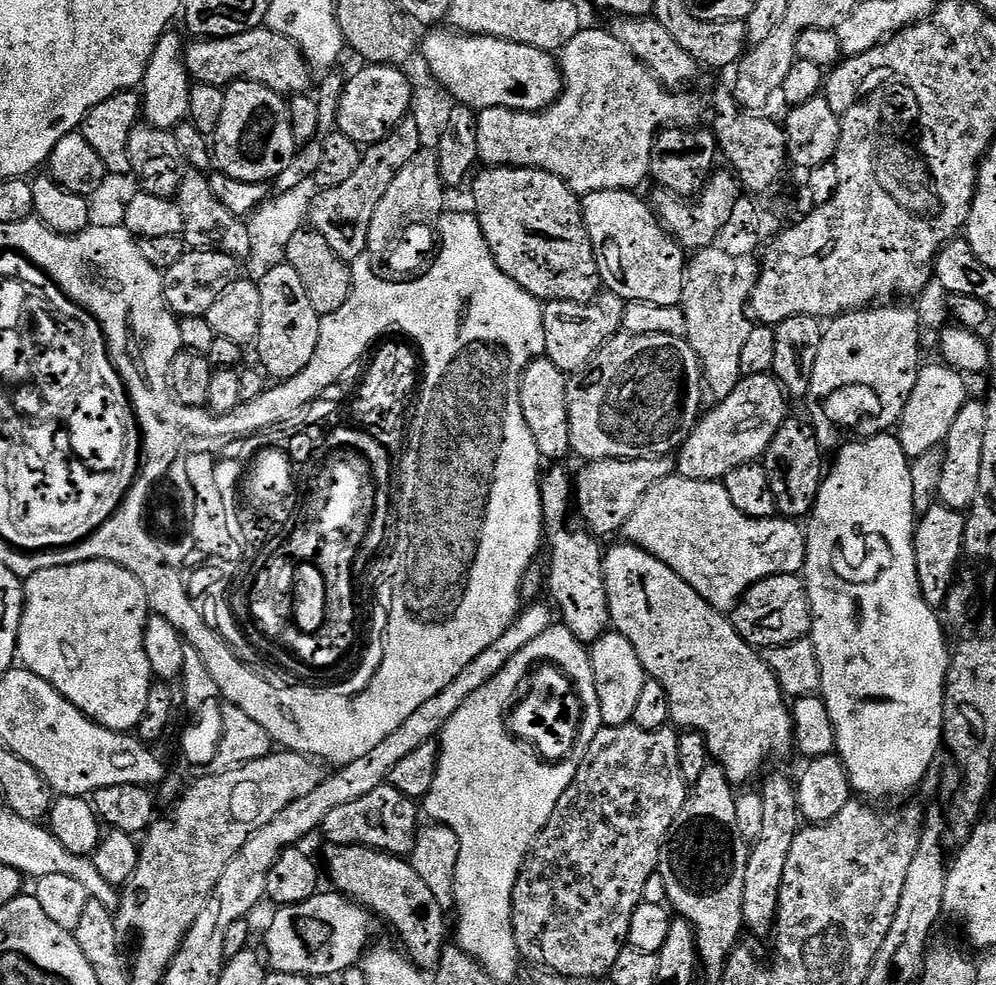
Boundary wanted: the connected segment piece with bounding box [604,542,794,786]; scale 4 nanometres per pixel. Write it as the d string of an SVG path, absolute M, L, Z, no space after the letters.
M619 542L612 549L604 552L604 577L606 578L606 598L610 602L610 618L612 619L612 628L620 632L634 646L634 654L638 654L638 662L642 662L645 673L651 679L662 682L666 694L670 698L671 723L677 729L687 730L689 732L699 732L702 739L708 747L708 755L715 763L720 765L720 769L726 774L728 781L734 786L740 786L747 780L752 780L760 772L760 767L767 762L771 756L784 756L794 748L794 733L792 731L792 713L790 711L789 701L783 689L780 688L779 681L772 673L770 666L762 658L761 653L748 644L740 635L736 633L735 626L731 619L725 613L719 612L714 606L710 606L701 598L692 587L690 587L681 576L666 562L654 558L650 553L637 548L634 544Z

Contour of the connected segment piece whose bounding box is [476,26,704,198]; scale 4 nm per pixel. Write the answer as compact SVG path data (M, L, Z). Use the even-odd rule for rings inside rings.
M581 27L580 32L574 34L574 38L570 38L570 42L566 42L566 46L560 49L558 63L560 74L564 77L564 90L560 93L559 100L551 108L543 112L512 112L508 108L486 108L477 115L478 154L485 165L493 168L503 168L505 166L509 168L540 168L544 172L562 178L568 183L568 189L581 198L589 196L591 192L601 192L602 190L636 190L639 189L638 186L644 179L646 181L649 179L652 171L652 147L661 131L673 126L681 130L695 129L698 125L696 123L704 116L704 104L698 97L684 92L688 90L675 92L665 88L640 60L634 58L634 54L629 48L622 46L622 42L618 42L618 38L612 36L611 31L604 29L603 32L600 28Z

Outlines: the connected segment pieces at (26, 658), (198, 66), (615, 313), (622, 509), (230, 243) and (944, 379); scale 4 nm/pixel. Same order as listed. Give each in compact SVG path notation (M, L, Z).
M91 560L81 564L71 563L66 566L54 566L53 568L36 568L33 573L29 580L23 581L24 609L18 626L18 642L16 643L16 655L19 663L23 667L29 668L34 674L38 674L38 678L48 682L50 686L54 686L54 690L58 690L58 694L62 694L68 699L82 715L89 716L93 722L102 725L106 730L123 734L136 730L146 714L146 702L150 688L154 683L154 677L150 670L150 658L146 658L146 650L144 649L144 631L146 630L150 609L142 582L138 582L138 578L134 578L134 574L130 574L125 568L105 560Z
M267 26L233 36L196 38L191 42L193 44L189 43L184 50L184 65L195 83L225 89L234 82L245 80L266 86L285 98L307 93L308 87L313 87L313 69L308 67L308 61L297 45Z
M605 291L590 304L574 304L554 300L544 304L546 346L544 356L565 374L575 374L598 354L598 350L624 327L626 301L613 292Z
M666 456L641 460L589 460L583 467L574 476L574 508L588 531L597 538L612 536L615 532L617 535L626 526L630 514L638 510L638 502L646 498L655 484L674 472L673 461Z
M200 170L184 172L182 182L174 197L184 223L182 239L189 249L198 252L225 252L228 256L246 258L250 254L250 234L247 223L241 217L230 214L214 198L208 176Z
M943 362L925 363L921 367L918 382L914 382L914 394L910 394L910 402L906 402L906 410L898 425L898 439L902 450L909 458L924 455L930 449L943 445L945 438L950 434L950 426L954 426L954 418L958 418L958 412L970 399L970 393L968 393L967 386L964 385L964 380L965 377L961 373L957 372L955 368L949 368Z

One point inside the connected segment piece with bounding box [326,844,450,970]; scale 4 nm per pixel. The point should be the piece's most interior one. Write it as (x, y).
(386, 885)

